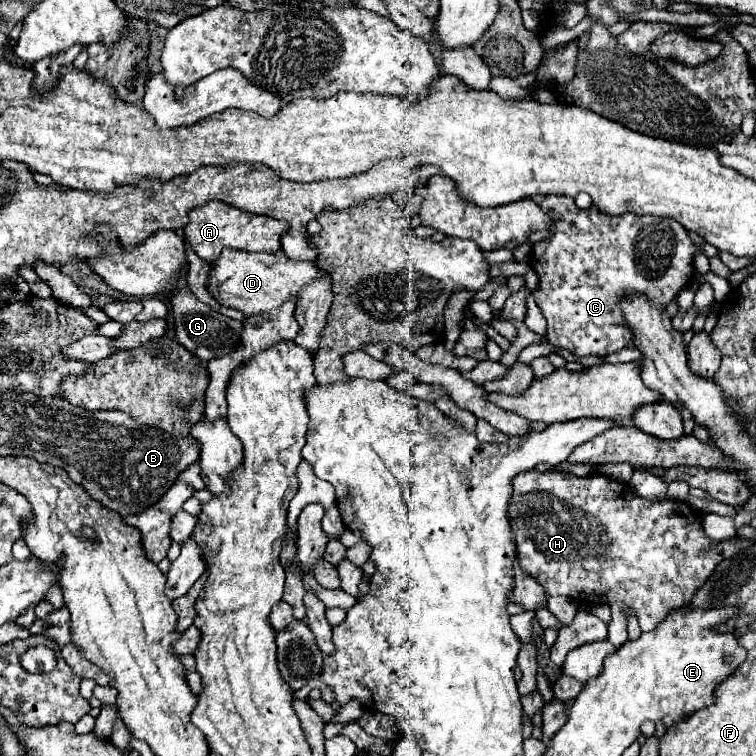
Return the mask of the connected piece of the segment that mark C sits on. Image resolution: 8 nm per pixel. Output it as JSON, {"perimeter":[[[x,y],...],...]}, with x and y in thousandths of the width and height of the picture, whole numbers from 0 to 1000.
{"perimeter":[[[726,258],[716,266],[716,276],[729,287],[731,311],[705,324],[702,348],[713,364],[713,380],[705,385],[708,401],[724,422],[724,448],[734,459],[745,459],[766,472],[774,470],[806,470],[832,456],[837,438],[824,425],[821,401],[832,393],[853,393],[858,401],[885,403],[896,388],[917,369],[917,335],[919,324],[911,316],[903,298],[880,287],[837,284],[827,282],[806,287],[790,279],[790,274],[763,276],[755,261]]]}

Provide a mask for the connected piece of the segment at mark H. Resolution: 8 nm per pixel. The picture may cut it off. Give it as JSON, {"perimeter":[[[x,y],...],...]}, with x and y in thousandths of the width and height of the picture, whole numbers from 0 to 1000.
{"perimeter":[[[697,623],[679,636],[679,657],[673,663],[673,689],[681,705],[684,739],[700,763],[718,774],[726,787],[745,787],[758,795],[808,800],[811,819],[806,824],[806,848],[821,856],[829,848],[829,816],[821,806],[835,803],[851,836],[860,836],[888,806],[906,800],[922,776],[943,758],[948,745],[993,721],[972,710],[967,716],[940,716],[930,705],[927,679],[906,663],[853,663],[843,657],[829,639],[800,634],[798,628],[761,631],[739,623]]]}

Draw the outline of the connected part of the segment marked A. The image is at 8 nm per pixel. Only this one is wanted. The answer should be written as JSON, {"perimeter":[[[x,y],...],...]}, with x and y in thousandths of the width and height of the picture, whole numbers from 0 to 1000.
{"perimeter":[[[279,266],[263,276],[253,276],[250,295],[242,300],[242,308],[245,308],[245,316],[250,319],[250,324],[255,327],[255,332],[269,345],[284,348],[290,343],[290,335],[300,327],[329,332],[329,335],[345,335],[345,332],[364,335],[372,327],[369,313],[372,313],[374,303],[380,303],[380,298],[374,292],[364,292],[358,287],[345,287],[345,284],[332,284],[332,282],[316,279],[306,271]]]}

